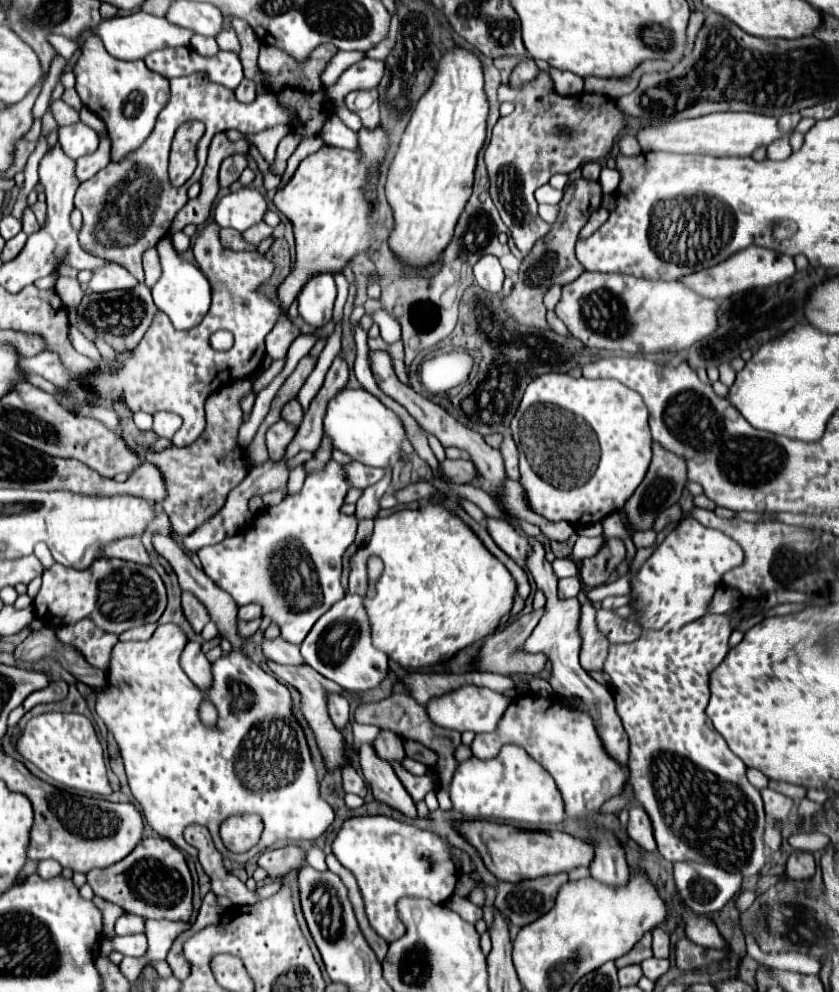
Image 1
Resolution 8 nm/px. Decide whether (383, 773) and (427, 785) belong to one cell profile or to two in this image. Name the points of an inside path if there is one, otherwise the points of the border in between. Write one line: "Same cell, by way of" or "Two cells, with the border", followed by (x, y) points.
Two cells, with the border (392, 764), (398, 779), (400, 779), (410, 797), (417, 804)

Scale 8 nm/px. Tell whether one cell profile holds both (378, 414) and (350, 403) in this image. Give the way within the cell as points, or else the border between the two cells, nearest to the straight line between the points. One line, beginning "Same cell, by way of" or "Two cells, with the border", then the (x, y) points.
Same cell, by way of (364, 409)

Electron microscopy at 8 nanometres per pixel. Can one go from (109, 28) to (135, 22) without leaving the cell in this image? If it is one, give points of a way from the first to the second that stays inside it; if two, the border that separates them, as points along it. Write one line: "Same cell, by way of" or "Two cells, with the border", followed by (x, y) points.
Same cell, by way of (124, 30)

